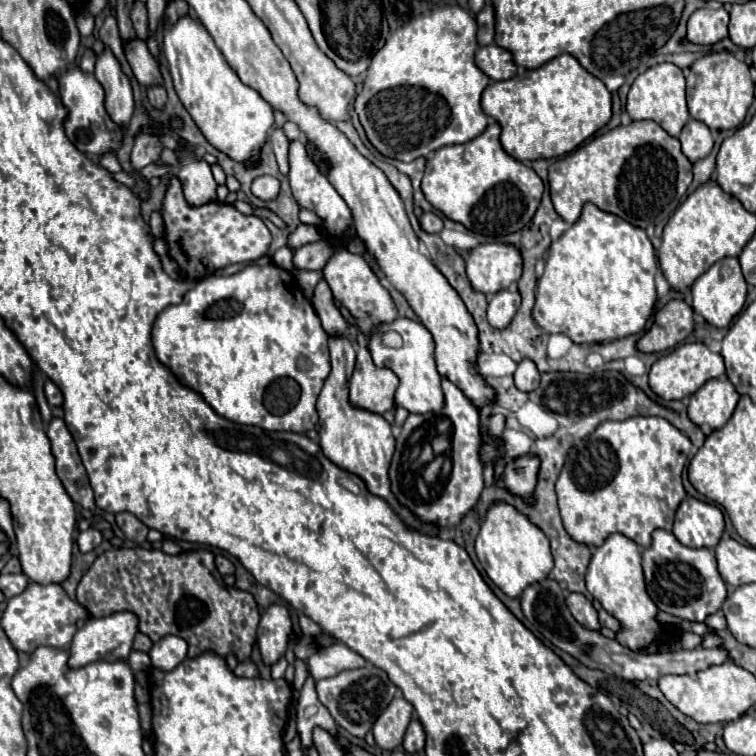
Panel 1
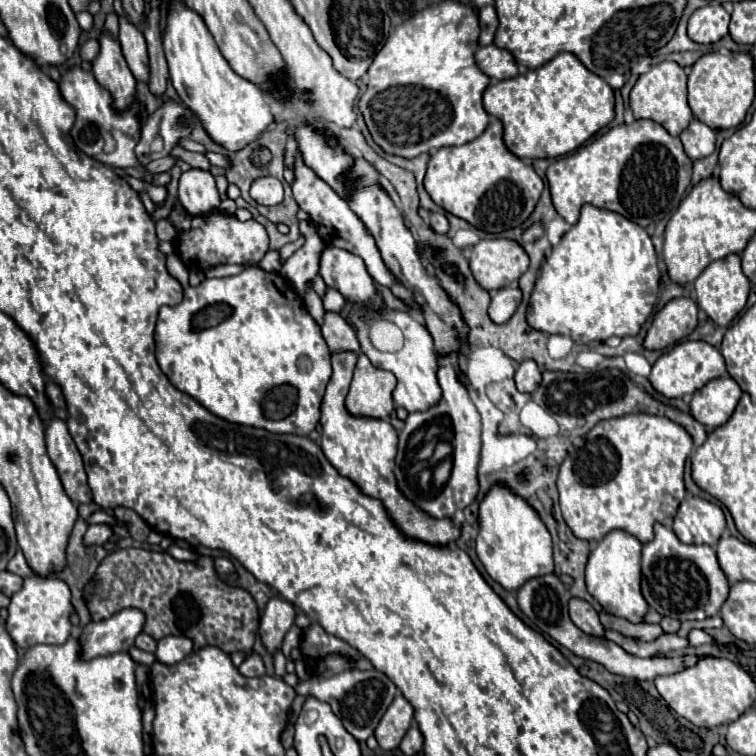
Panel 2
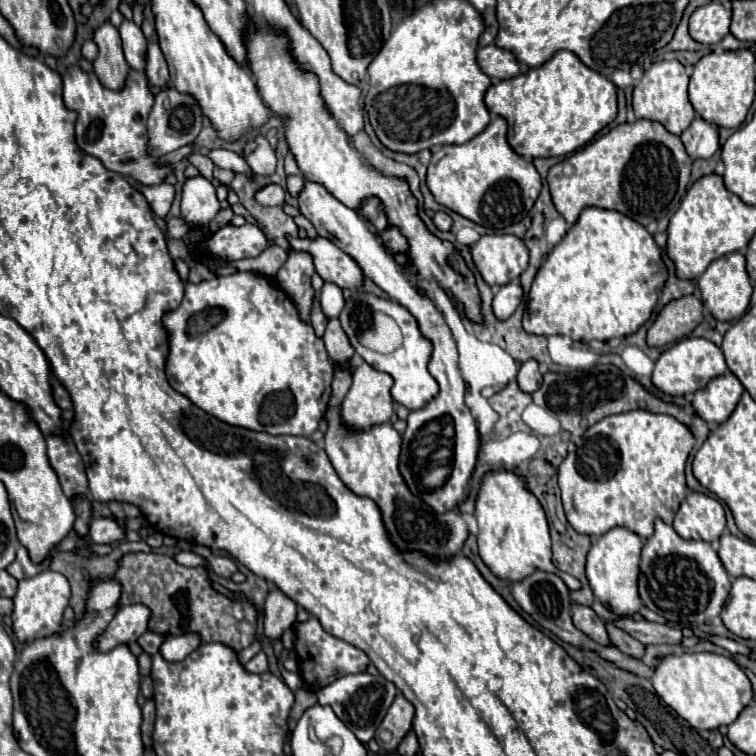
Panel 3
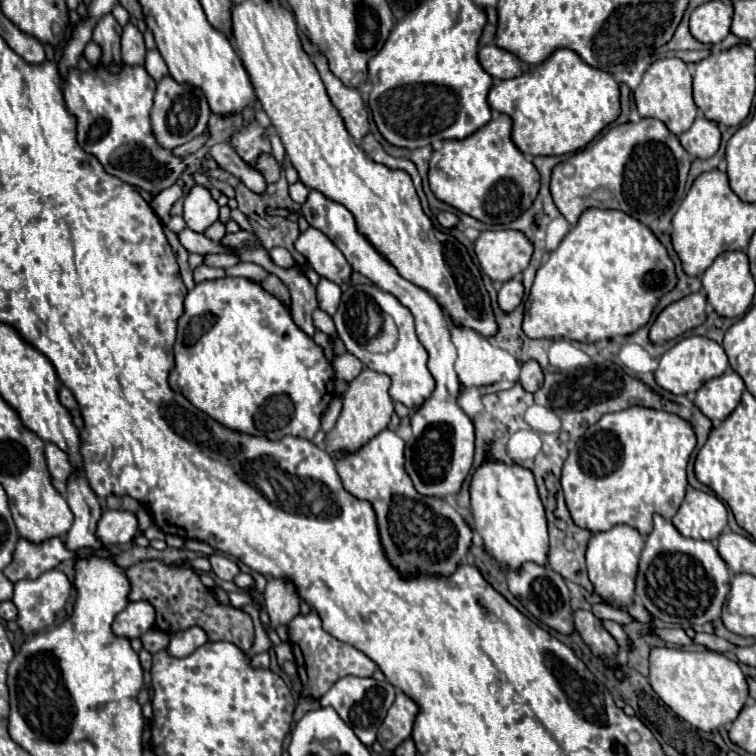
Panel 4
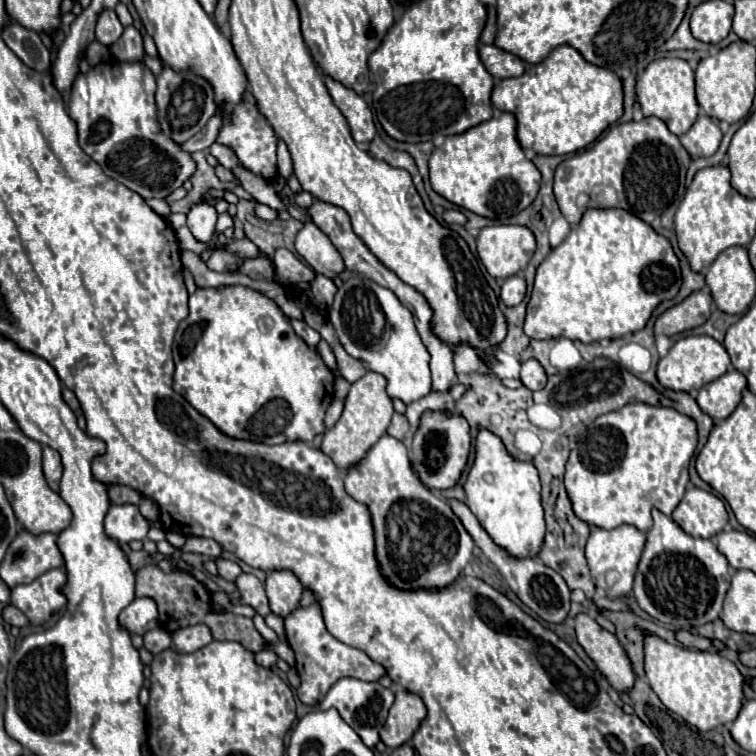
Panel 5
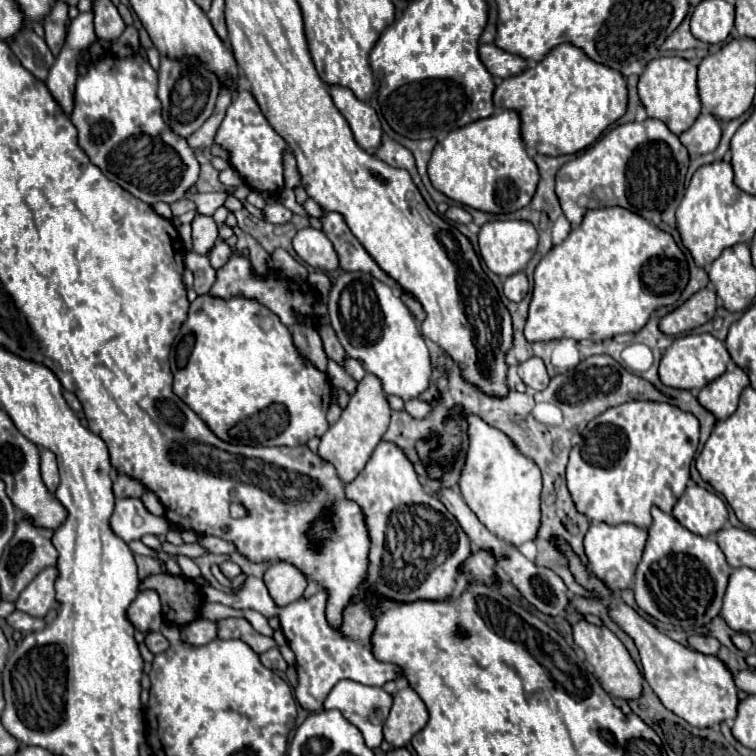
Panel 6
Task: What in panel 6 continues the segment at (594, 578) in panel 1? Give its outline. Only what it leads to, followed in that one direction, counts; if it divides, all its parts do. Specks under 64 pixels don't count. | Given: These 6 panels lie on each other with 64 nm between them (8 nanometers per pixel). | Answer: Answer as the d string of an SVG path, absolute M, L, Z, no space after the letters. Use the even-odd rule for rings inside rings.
M592 522L586 532L586 538L584 538L584 548L586 548L586 556L590 562L592 574L596 578L600 578L614 592L628 588L632 584L634 570L642 558L646 538L648 538L648 532L644 528L634 526L634 524L610 526L604 522Z

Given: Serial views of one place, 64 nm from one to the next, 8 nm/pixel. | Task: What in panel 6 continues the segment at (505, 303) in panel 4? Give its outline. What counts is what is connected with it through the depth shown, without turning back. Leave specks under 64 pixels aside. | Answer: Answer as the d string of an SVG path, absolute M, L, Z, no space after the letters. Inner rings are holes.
M518 272L518 274L512 274L504 280L504 294L514 300L514 302L520 302L528 292L528 278L524 272Z

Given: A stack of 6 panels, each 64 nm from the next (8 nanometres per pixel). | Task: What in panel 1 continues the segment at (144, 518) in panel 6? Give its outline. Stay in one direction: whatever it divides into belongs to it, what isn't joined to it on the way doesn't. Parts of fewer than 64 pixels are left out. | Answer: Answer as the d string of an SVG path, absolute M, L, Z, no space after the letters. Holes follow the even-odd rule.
M88 528L78 536L78 546L80 552L90 552L92 548L96 548L102 542L102 532L96 528Z

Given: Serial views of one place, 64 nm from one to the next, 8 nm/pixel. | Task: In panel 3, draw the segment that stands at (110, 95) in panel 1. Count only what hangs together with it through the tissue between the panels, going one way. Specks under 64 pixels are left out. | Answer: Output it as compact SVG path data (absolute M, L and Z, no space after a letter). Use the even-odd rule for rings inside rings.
M106 20L94 32L94 42L100 48L100 54L94 60L94 72L98 74L100 82L106 88L118 90L124 84L124 78L128 74L128 64L126 64L124 54L122 54L118 28L110 20Z

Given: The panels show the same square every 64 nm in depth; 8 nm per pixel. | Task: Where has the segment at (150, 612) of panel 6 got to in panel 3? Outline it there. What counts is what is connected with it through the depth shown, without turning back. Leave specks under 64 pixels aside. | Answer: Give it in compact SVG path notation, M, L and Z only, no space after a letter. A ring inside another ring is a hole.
M130 604L128 608L120 608L114 620L108 624L106 632L98 638L98 650L112 650L118 644L128 644L142 636L148 630L148 608L144 604Z

